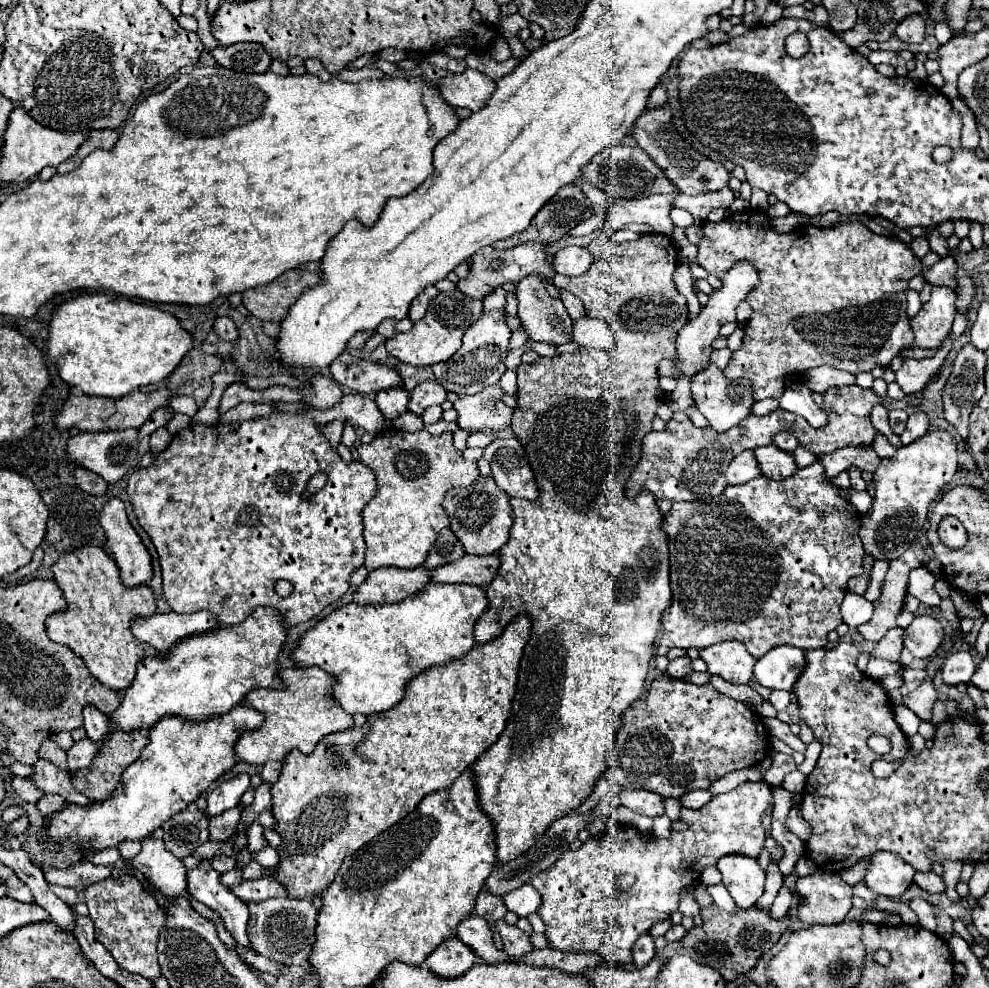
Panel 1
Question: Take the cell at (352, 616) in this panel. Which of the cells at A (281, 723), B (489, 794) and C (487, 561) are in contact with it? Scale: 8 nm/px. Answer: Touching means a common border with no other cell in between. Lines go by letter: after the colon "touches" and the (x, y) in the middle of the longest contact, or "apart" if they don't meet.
A: touches (331, 688)
B: touches (480, 617)
C: touches (459, 583)

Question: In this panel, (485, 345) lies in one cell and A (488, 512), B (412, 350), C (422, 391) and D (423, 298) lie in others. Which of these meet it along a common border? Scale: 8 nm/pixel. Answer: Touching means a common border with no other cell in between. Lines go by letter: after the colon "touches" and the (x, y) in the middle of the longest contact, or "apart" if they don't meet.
A: apart
B: touches (461, 342)
C: touches (441, 385)
D: apart

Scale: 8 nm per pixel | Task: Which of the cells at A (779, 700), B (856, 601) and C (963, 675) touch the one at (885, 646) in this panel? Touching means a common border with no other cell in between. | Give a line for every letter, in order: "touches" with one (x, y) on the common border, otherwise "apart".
A: apart
B: apart
C: apart

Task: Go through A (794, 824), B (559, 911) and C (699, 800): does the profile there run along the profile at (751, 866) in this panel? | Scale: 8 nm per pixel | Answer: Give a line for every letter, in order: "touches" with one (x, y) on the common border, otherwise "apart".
A: apart
B: touches (735, 853)
C: apart

